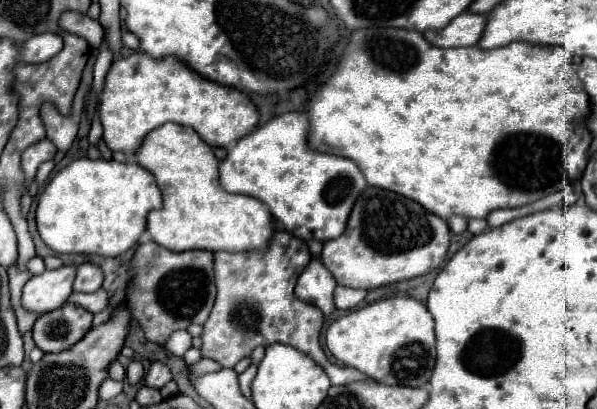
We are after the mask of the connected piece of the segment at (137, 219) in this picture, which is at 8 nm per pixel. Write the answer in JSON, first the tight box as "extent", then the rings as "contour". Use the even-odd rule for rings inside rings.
{"extent":[37,158,161,256],"contour":[[[79,158],[59,170],[45,186],[37,202],[37,230],[41,240],[57,254],[99,254],[119,256],[137,244],[137,238],[145,230],[147,212],[159,208],[161,192],[151,172],[141,168],[137,162],[115,162],[115,160],[89,160]]]}

